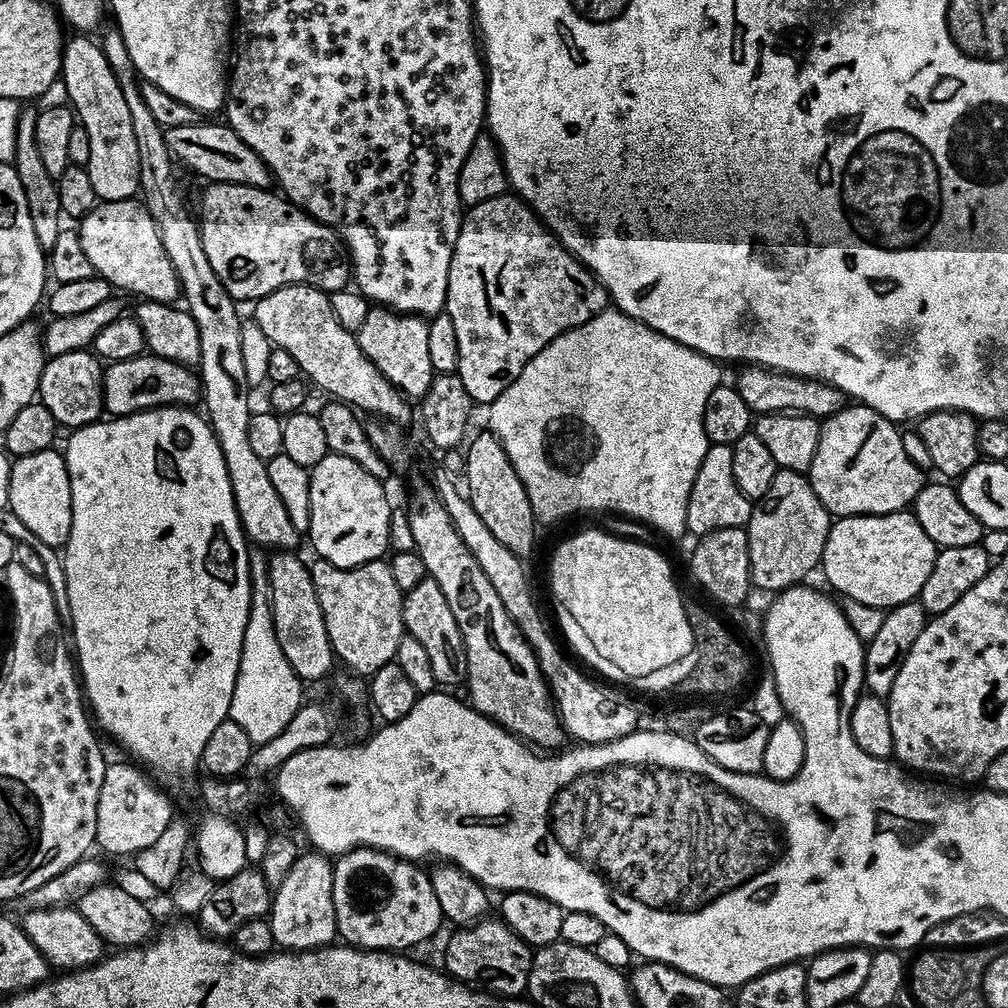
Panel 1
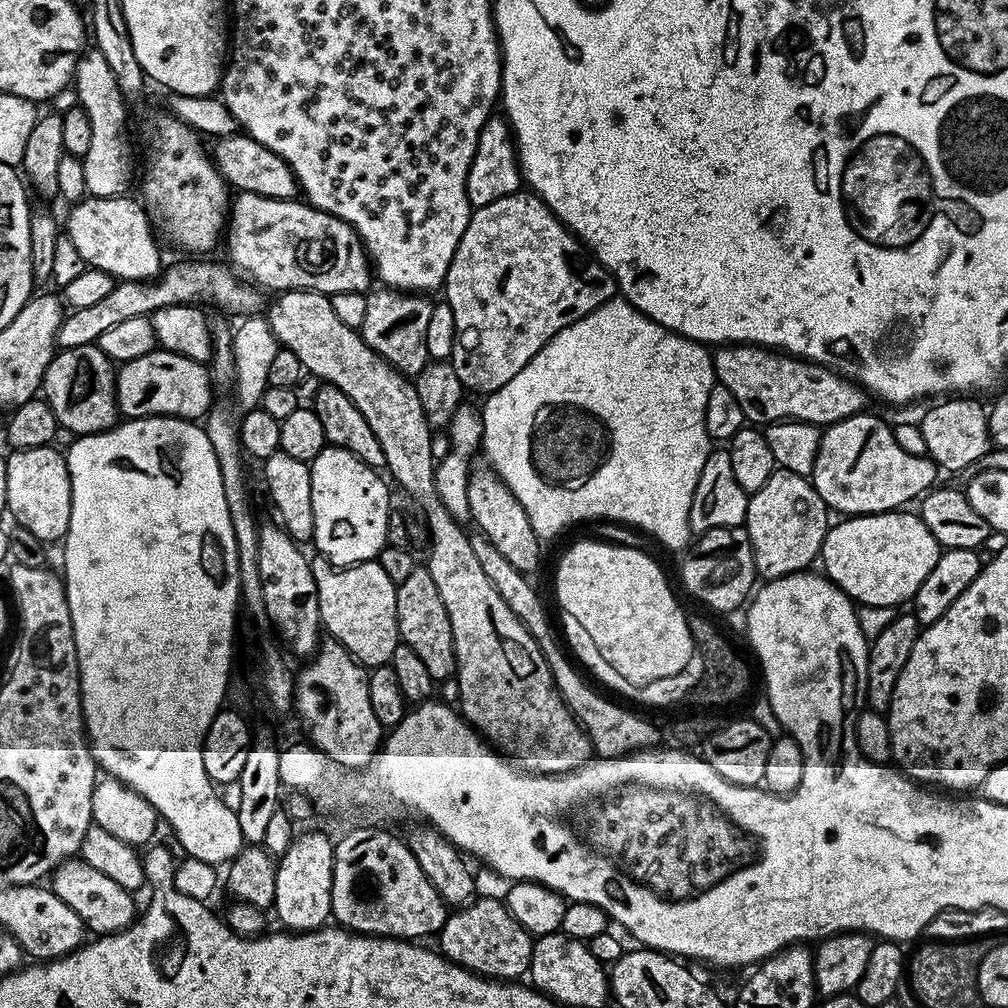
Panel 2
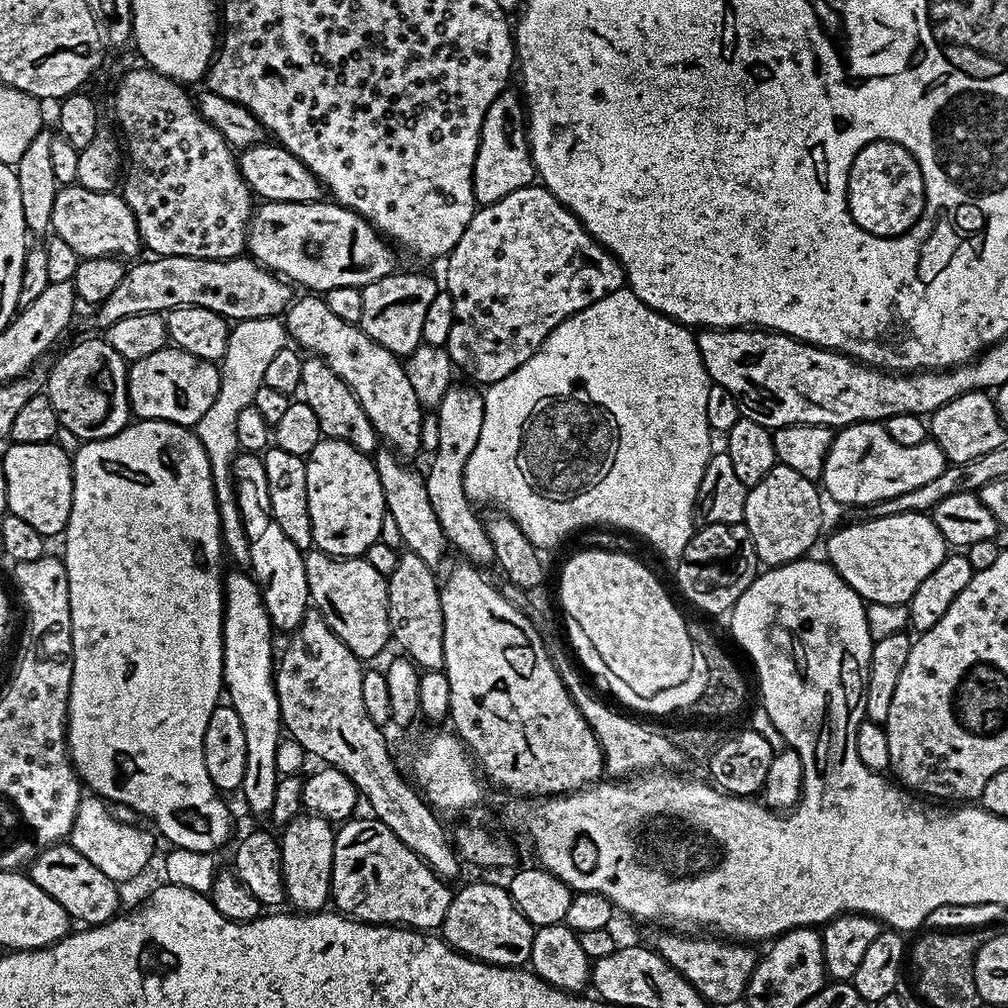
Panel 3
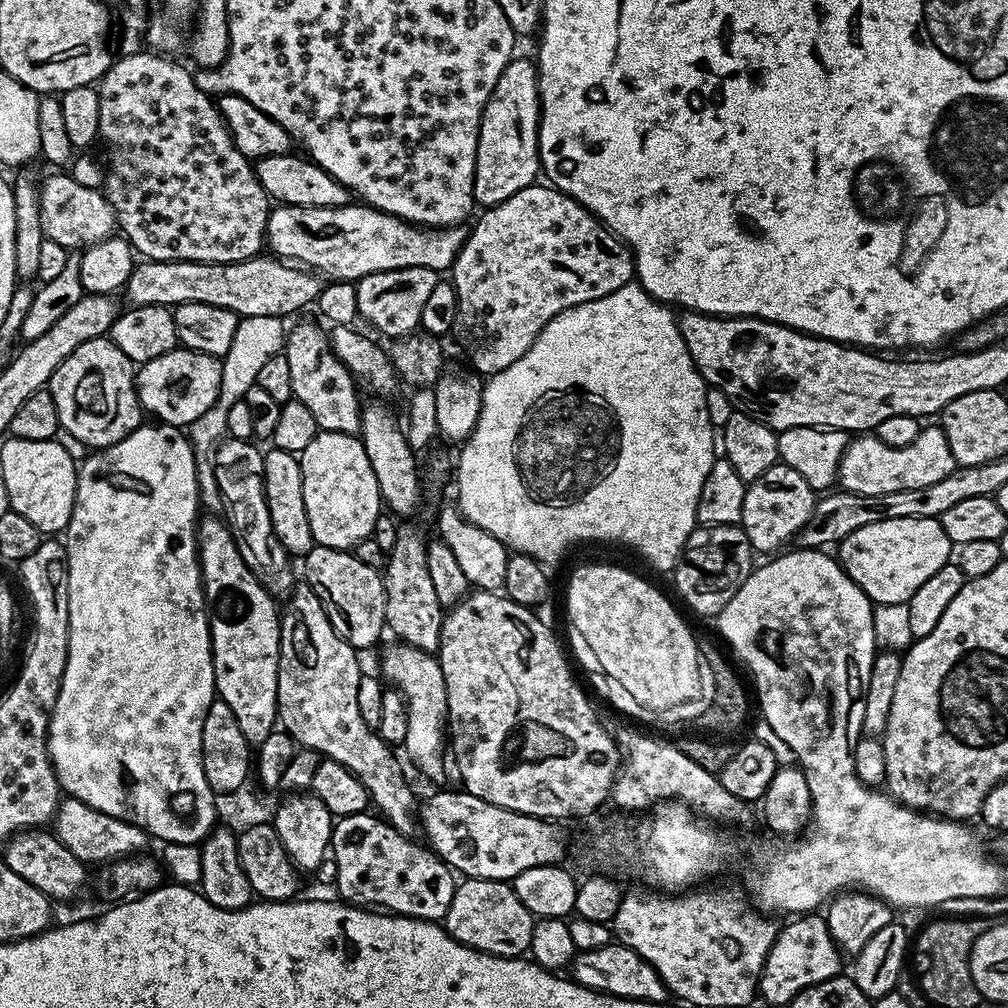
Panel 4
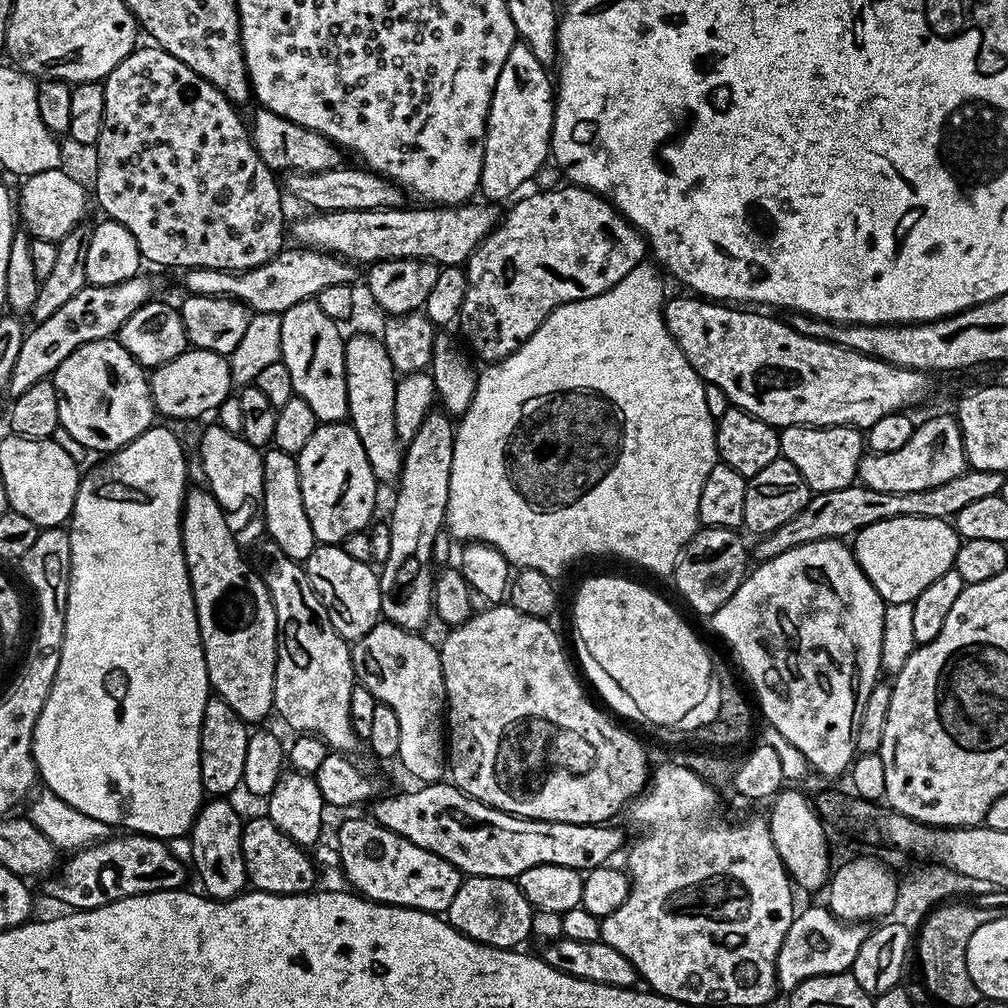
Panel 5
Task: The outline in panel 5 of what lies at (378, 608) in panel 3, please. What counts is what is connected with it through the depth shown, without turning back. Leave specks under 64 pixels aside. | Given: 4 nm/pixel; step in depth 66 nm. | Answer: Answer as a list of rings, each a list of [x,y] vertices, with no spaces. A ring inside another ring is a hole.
[[[317,543],[303,565],[310,578],[310,586],[314,586],[334,630],[338,630],[343,640],[361,640],[372,627],[381,623],[380,577],[372,564],[350,558],[350,554],[346,554],[346,550],[339,544]]]

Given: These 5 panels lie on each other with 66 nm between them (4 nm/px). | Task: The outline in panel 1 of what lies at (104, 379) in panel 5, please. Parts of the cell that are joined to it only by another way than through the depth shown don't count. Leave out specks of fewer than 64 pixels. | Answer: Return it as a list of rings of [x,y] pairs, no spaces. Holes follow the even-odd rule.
[[[88,350],[51,357],[42,370],[38,400],[39,403],[46,406],[46,410],[50,410],[50,414],[54,414],[57,425],[64,427],[65,424],[68,430],[84,428],[87,424],[95,424],[97,420],[101,419],[104,412],[104,368],[101,361]]]

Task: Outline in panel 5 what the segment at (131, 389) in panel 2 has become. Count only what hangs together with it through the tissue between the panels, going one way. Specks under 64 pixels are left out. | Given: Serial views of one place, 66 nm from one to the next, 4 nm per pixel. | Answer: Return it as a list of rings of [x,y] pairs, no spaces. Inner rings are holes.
[[[189,347],[150,376],[152,403],[155,411],[176,420],[192,420],[195,416],[215,413],[220,403],[233,395],[232,365],[229,357],[214,354],[214,350]]]

